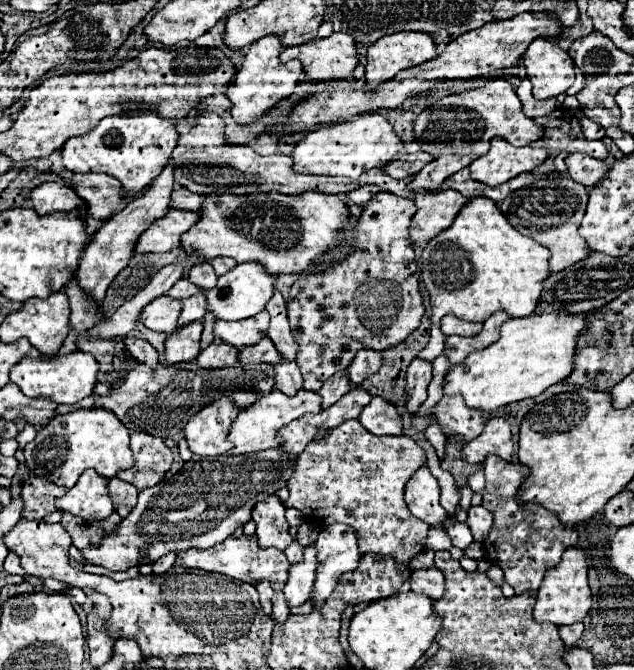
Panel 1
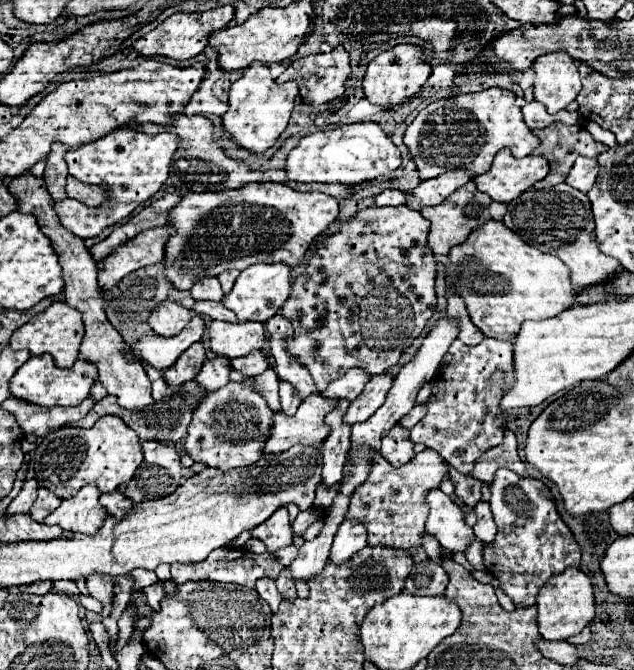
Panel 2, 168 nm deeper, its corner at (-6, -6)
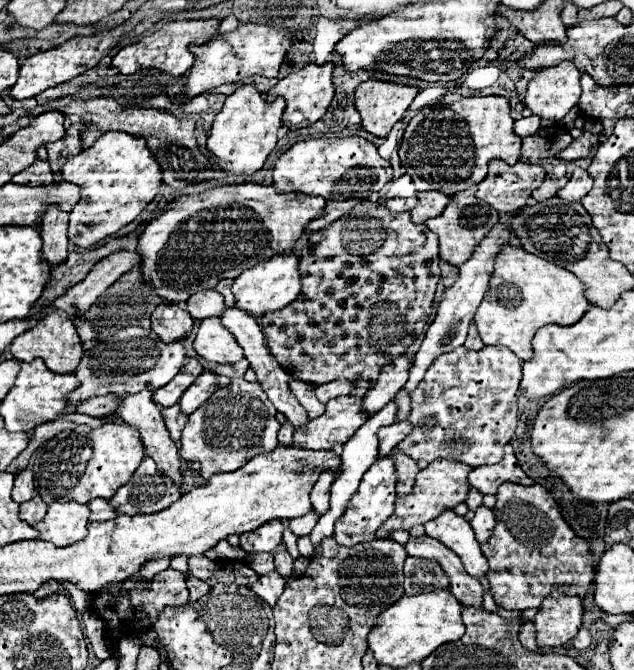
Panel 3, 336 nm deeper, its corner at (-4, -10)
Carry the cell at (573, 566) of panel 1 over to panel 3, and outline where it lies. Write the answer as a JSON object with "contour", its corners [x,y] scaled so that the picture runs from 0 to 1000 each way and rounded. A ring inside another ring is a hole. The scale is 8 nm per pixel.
{"contour":[[[875,884],[860,893],[844,919],[847,964],[875,967],[904,955],[916,937],[920,904],[913,890],[888,890]]]}

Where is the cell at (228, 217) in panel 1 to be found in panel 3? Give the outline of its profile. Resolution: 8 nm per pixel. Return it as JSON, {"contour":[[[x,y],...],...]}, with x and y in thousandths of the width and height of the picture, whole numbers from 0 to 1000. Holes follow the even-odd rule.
{"contour":[[[368,275],[368,278],[342,278],[342,281],[333,281],[333,284],[323,284],[311,293],[285,293],[279,299],[273,299],[263,313],[257,319],[251,319],[248,325],[241,325],[229,343],[222,346],[219,352],[219,364],[216,364],[216,379],[222,382],[222,406],[226,406],[226,418],[232,424],[241,427],[241,436],[248,442],[254,442],[257,448],[263,451],[292,451],[298,448],[298,442],[304,442],[308,436],[314,433],[323,433],[323,430],[339,430],[345,418],[355,418],[355,415],[374,415],[383,403],[390,400],[399,400],[405,391],[412,388],[421,388],[424,382],[434,382],[434,379],[446,379],[453,373],[462,373],[465,361],[478,352],[478,340],[494,328],[500,325],[513,310],[513,299],[503,296],[503,293],[484,293],[484,290],[437,290],[431,284],[431,278],[409,278],[409,275]]]}

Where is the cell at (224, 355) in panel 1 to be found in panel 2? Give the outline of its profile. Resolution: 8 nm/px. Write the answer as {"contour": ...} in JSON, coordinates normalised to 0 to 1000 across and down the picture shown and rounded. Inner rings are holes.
{"contour":[[[342,531],[336,537],[326,537],[317,549],[317,555],[311,558],[311,570],[326,582],[326,585],[336,585],[336,582],[345,582],[349,576],[355,576],[361,570],[361,555],[364,555],[364,537],[352,534],[352,531]]]}

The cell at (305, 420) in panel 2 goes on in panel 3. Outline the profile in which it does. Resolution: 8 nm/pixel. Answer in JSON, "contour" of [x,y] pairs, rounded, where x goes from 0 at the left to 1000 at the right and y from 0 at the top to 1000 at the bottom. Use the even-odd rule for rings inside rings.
{"contour":[[[547,588],[519,597],[516,615],[509,621],[503,621],[500,627],[487,627],[481,639],[465,645],[465,663],[484,672],[522,672],[532,663],[544,663],[563,645],[563,639],[569,639],[569,633],[582,624],[576,621],[576,615],[569,615],[569,594],[569,588]]]}

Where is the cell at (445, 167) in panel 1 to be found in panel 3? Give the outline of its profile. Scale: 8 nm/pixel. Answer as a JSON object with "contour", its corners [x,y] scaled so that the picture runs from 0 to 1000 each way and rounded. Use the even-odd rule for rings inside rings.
{"contour":[[[661,287],[661,304],[648,313],[648,325],[655,334],[667,334],[683,322],[696,322],[708,296],[699,287]]]}

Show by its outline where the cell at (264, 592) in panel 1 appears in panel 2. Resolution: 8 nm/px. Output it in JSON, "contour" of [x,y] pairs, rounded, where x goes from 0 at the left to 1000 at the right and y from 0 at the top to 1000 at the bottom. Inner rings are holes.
{"contour":[[[412,863],[412,866],[405,866],[405,878],[402,878],[405,884],[409,884],[409,890],[427,904],[427,913],[437,913],[437,907],[440,907],[440,901],[443,901],[443,887],[437,884],[437,878],[434,878],[434,866],[424,866],[424,863]]]}

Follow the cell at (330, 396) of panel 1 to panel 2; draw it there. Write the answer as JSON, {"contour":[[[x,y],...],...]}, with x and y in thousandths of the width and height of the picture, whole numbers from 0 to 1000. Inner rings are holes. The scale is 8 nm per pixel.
{"contour":[[[532,597],[528,612],[522,612],[513,621],[513,633],[522,639],[522,645],[506,663],[506,681],[509,681],[506,713],[516,725],[525,725],[538,716],[541,693],[554,669],[554,636],[541,633],[541,618],[547,615],[547,609],[550,609],[547,597]]]}

